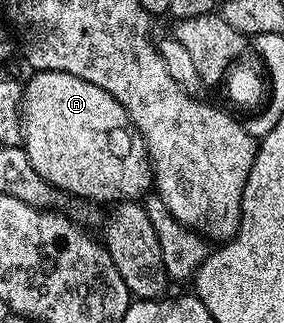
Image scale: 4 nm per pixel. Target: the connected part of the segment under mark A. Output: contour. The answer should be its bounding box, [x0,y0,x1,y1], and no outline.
[21,71,154,205]

